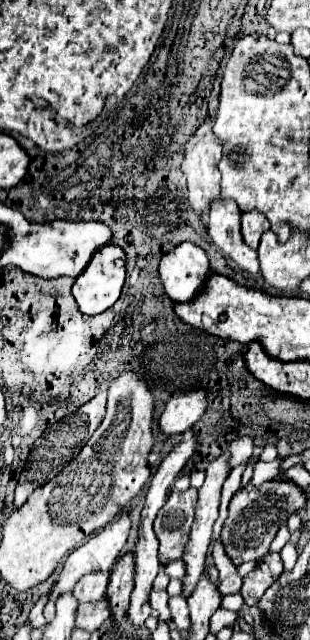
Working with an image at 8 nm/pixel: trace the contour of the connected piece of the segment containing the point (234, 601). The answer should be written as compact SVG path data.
M234 593L234 595L224 595L222 597L222 607L224 609L234 609L234 611L240 611L240 607L244 605L244 599L240 593Z

